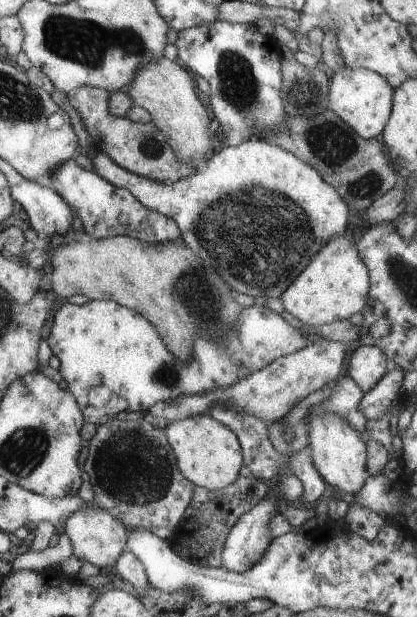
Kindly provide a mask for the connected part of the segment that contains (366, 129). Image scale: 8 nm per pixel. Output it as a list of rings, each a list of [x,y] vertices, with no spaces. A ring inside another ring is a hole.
[[[340,67],[329,78],[328,108],[359,137],[379,138],[391,111],[393,88],[379,74],[368,69]]]

